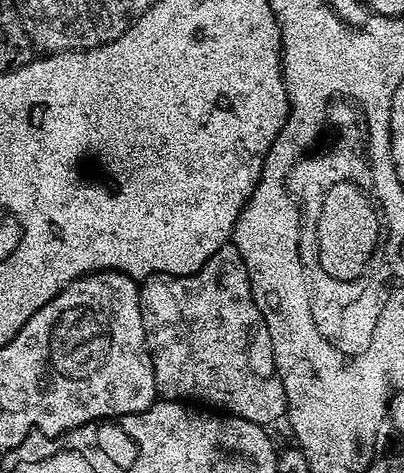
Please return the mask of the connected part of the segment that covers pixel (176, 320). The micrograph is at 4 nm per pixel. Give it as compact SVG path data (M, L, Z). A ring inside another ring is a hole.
M235 242L222 245L222 249L193 275L152 275L143 280L140 304L156 390L165 400L195 401L263 428L285 418L288 402L274 365L270 329L266 329L266 321L254 301L250 277Z

